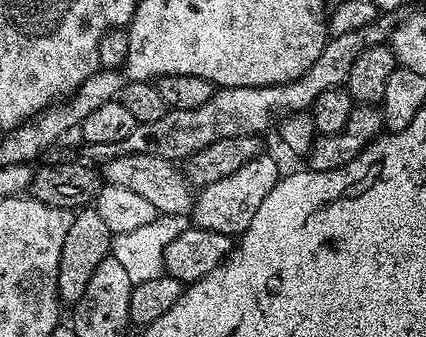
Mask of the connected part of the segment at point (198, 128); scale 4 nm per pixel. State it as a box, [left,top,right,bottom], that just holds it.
[91,16,394,164]

